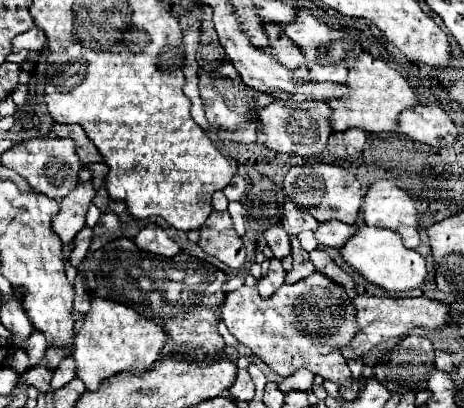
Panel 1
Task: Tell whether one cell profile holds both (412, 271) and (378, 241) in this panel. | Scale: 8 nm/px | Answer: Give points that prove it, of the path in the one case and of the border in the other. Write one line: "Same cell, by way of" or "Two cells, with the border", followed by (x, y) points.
Same cell, by way of (392, 260)

